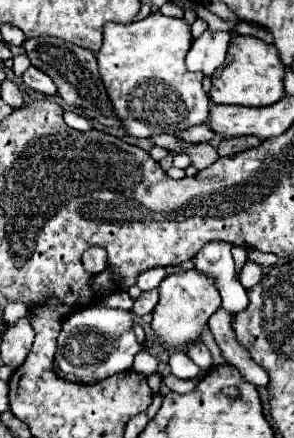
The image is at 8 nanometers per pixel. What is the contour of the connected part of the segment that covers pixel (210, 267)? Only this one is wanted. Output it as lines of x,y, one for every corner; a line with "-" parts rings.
208,242
204,244
204,248
194,256
194,268
212,278
220,296
222,296
222,306
232,314
244,310
248,306
248,296
244,286
238,280
236,274
236,264
232,260
230,254
232,246
224,244
224,242

